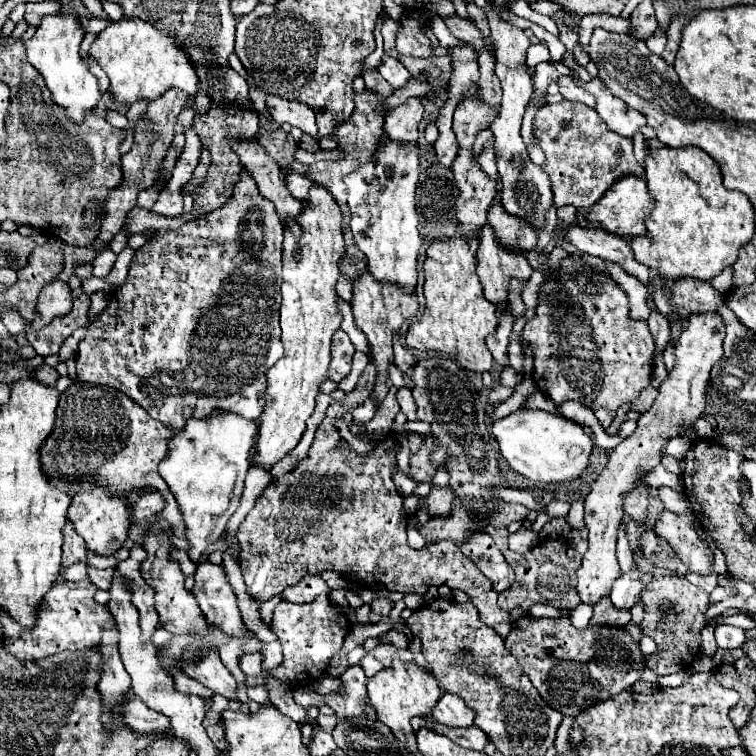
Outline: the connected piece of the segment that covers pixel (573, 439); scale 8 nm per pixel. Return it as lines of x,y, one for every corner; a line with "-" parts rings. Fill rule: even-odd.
521,409
495,421
493,435
511,469
537,483
567,483
579,479
593,451
593,439
581,423
539,409

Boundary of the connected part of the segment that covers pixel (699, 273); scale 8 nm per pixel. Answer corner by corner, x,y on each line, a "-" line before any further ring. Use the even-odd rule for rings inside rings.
659,147
651,149
645,159
645,181
651,189
651,195
657,195
655,211
647,217
647,235
627,237
629,247
635,255
635,261
647,265
657,271
663,279
679,279
679,277
695,277
701,281
711,281
717,277
727,265
737,261
737,253
743,243
747,243
755,233
755,209
747,197
739,191
727,191
721,181
721,171
715,161
703,153
699,147
673,149

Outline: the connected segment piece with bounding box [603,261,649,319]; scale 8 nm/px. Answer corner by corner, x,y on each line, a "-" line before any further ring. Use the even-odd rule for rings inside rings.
603,261
607,273
625,289
625,293
629,295
629,309
631,309
631,319
647,319
649,313
649,305
647,305
647,287
643,287
641,281
637,281
635,277
627,275
623,269
619,269
619,265
611,263
611,261

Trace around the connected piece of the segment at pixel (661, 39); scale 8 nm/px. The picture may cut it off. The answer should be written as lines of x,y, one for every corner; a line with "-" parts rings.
657,27
657,31
655,31
645,43
647,43
647,47
649,47
653,53
661,55
661,53
663,53
663,47
665,47
665,43
667,43
665,29
663,29
663,27

